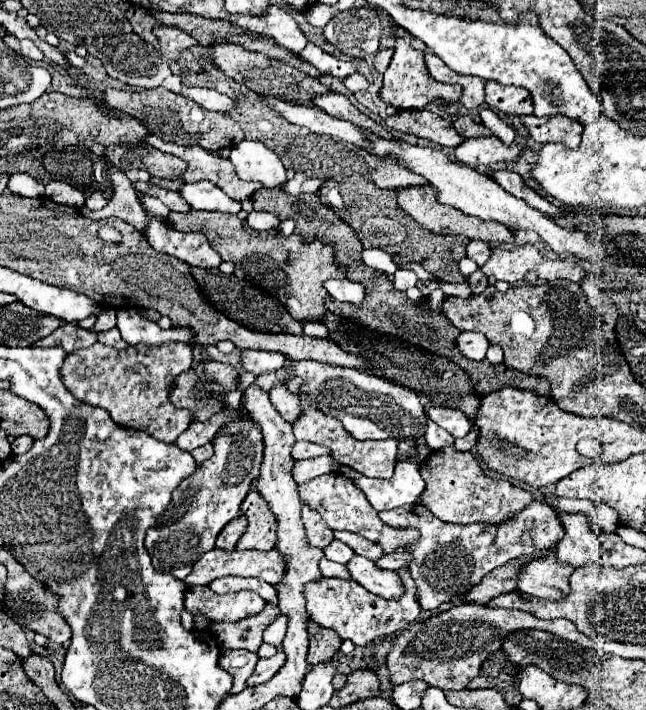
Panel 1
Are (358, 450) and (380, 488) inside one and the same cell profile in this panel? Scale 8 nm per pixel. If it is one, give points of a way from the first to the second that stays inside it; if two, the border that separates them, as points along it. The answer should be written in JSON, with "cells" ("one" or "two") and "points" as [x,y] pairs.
{"cells":"two","points":[[342,466],[350,467],[367,477],[390,479],[394,475],[396,462]]}

